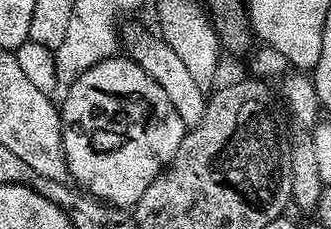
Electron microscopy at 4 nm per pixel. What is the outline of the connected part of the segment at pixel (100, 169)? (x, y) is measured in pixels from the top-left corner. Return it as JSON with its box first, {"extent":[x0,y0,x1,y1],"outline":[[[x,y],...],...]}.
{"extent":[59,57,185,209],"outline":[[[108,57],[105,61],[93,65],[93,69],[85,69],[85,73],[81,73],[81,77],[70,80],[68,87],[71,88],[68,89],[67,96],[64,97],[63,103],[61,102],[59,107],[59,120],[63,126],[61,129],[61,141],[63,142],[68,176],[72,180],[75,178],[76,181],[74,180],[74,182],[86,194],[100,199],[102,203],[109,203],[112,207],[131,209],[134,208],[136,201],[141,197],[141,193],[145,193],[145,189],[149,189],[149,185],[153,185],[153,181],[173,161],[173,157],[183,140],[185,128],[181,121],[181,116],[177,114],[177,109],[173,109],[173,104],[169,102],[169,96],[165,94],[165,89],[161,89],[161,85],[157,85],[157,81],[153,81],[153,77],[149,77],[149,73],[145,73],[145,69],[141,69],[141,65],[137,65],[130,57],[119,58]]]}

